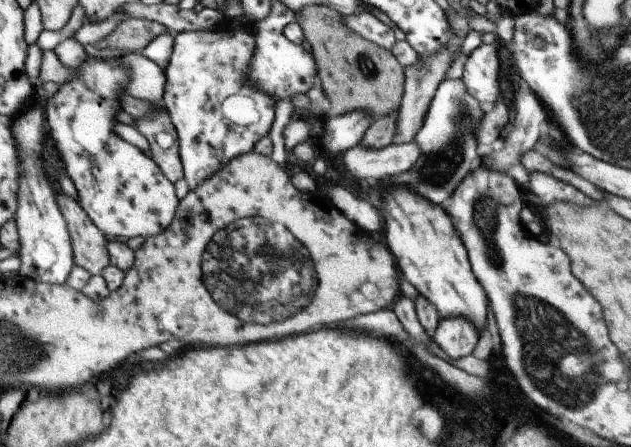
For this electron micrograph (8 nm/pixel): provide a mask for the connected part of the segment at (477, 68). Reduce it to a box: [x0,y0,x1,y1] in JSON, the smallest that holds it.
[462,43,499,102]

